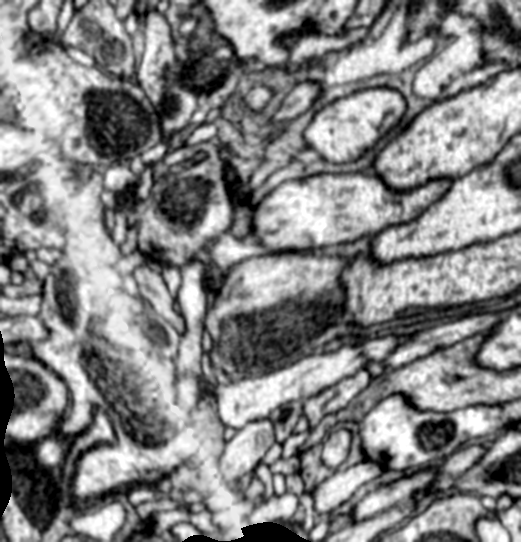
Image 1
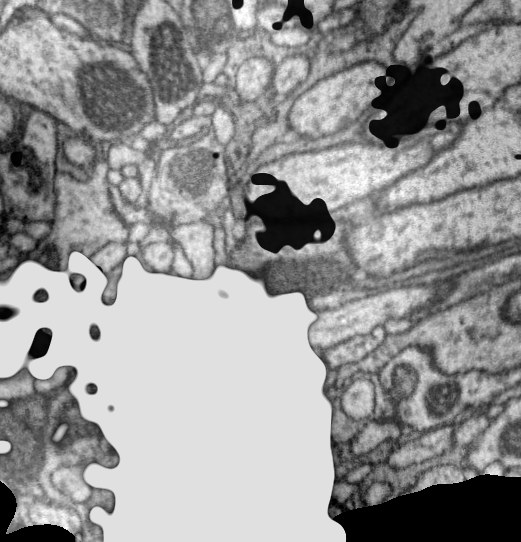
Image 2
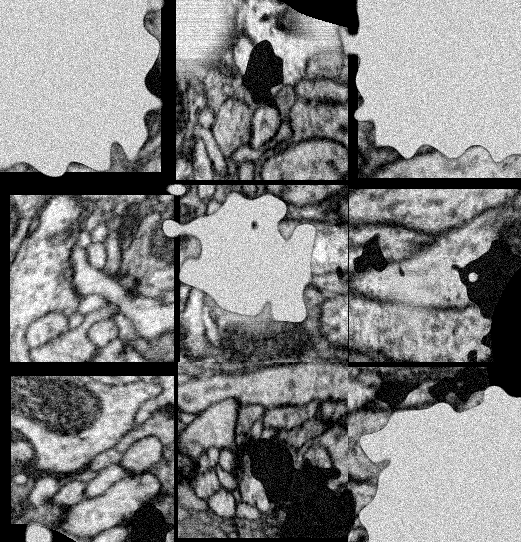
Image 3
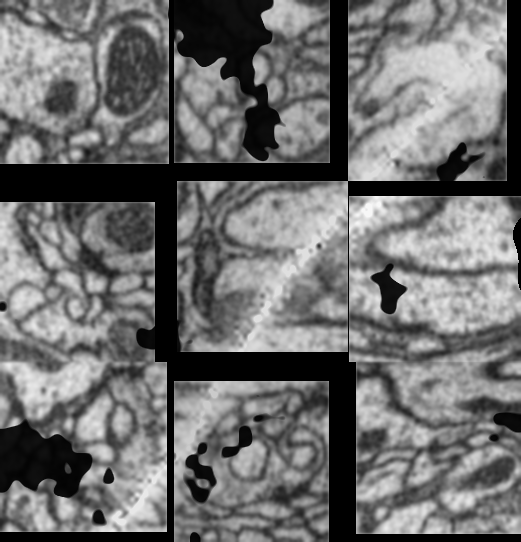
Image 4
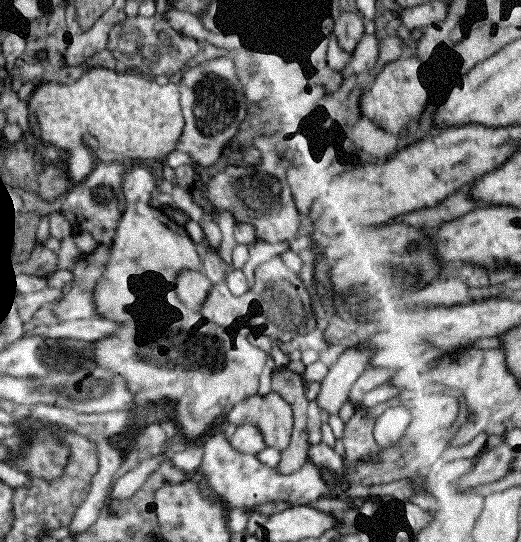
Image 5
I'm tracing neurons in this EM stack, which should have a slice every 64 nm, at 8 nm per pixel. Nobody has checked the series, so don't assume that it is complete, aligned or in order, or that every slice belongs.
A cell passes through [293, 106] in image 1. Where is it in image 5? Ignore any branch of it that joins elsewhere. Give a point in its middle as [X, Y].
[349, 27]

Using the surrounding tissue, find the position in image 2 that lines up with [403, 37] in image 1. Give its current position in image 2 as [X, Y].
[380, 13]

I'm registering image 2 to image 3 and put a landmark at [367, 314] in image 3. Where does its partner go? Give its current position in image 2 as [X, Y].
[423, 214]

